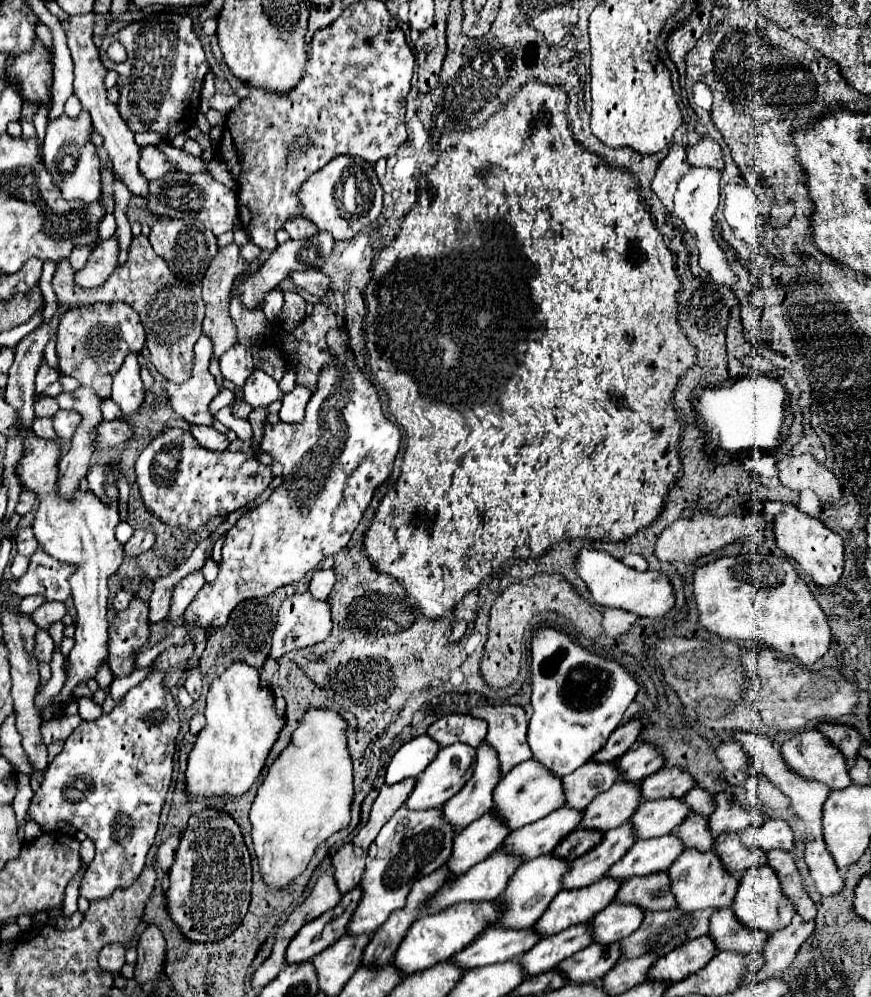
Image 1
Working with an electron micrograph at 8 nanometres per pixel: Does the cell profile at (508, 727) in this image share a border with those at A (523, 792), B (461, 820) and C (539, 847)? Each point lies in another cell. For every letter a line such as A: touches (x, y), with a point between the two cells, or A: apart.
A: touches (517, 765)
B: touches (497, 756)
C: apart

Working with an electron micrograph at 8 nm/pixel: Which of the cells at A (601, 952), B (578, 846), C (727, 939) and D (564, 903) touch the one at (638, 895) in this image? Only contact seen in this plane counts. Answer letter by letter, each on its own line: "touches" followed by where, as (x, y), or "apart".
A: apart
B: apart
C: apart
D: touches (617, 891)

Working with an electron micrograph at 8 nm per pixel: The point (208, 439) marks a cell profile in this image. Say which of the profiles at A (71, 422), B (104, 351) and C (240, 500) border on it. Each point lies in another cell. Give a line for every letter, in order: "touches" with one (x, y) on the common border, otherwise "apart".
A: apart
B: apart
C: touches (205, 446)

